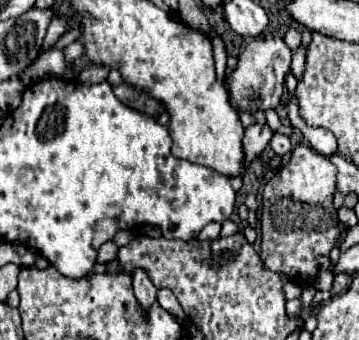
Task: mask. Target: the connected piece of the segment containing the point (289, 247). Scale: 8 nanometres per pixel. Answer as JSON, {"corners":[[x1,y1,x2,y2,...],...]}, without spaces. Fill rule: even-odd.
{"corners":[[298,145,290,161,266,183,262,199,260,239,262,263,266,269,280,271,296,283,312,283,318,255,328,255,340,237,332,197,336,193,336,167,328,157,308,145]]}

